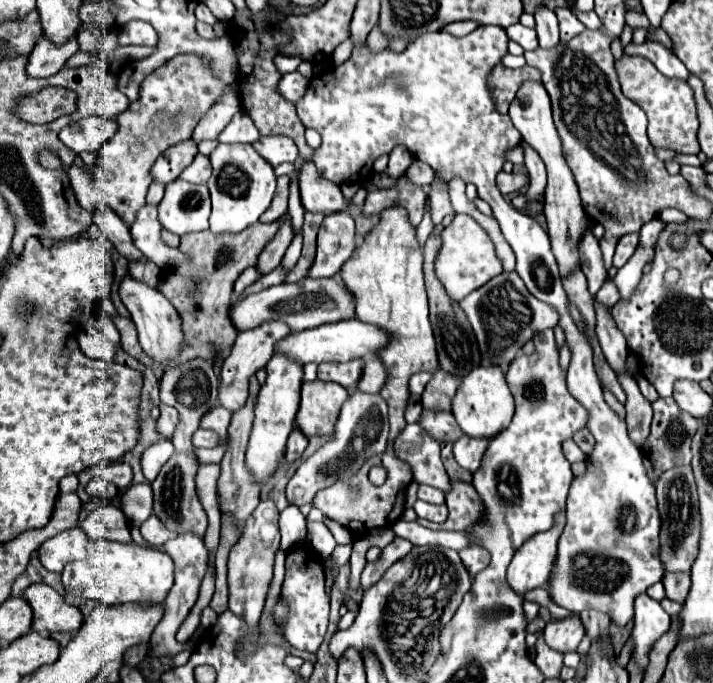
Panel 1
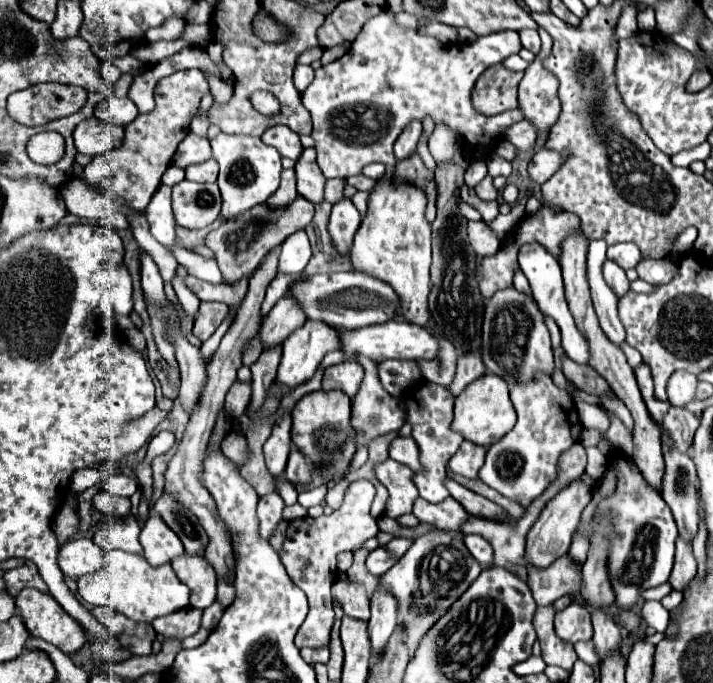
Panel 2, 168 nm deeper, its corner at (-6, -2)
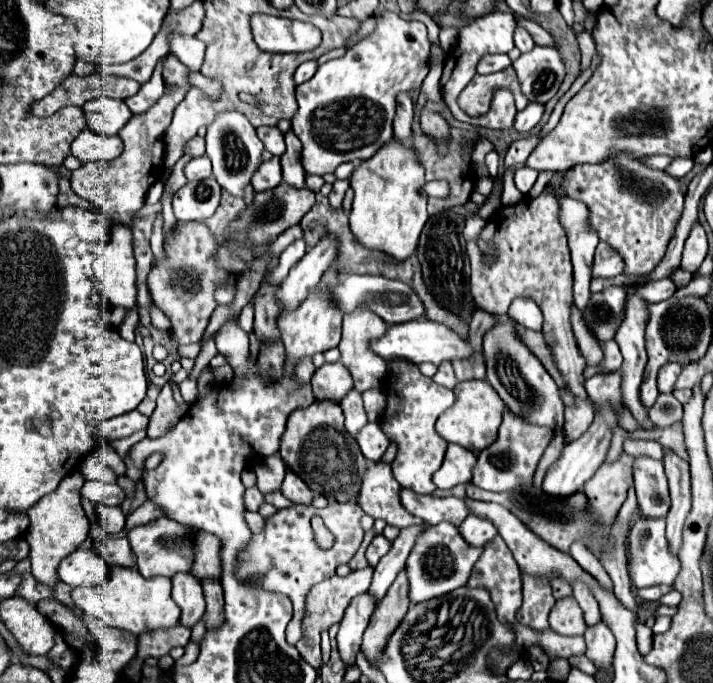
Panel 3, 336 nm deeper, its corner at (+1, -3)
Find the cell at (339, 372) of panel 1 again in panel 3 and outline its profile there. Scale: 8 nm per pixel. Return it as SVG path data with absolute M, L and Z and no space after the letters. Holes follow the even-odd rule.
M335 362L317 368L311 378L311 386L313 386L315 400L339 402L353 388L353 380L347 368L341 362Z

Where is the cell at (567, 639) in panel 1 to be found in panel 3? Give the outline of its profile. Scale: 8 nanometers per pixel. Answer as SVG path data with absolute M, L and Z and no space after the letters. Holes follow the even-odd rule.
M573 596L555 602L549 614L549 626L565 636L583 636L587 624L583 620L583 610L579 608L579 604L575 604Z

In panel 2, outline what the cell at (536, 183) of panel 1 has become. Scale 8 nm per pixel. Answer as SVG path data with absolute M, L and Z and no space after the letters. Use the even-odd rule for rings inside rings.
M524 119L506 131L504 139L508 139L510 143L514 143L520 151L530 151L536 145L536 135L534 135L534 127L530 127L530 123L526 123Z

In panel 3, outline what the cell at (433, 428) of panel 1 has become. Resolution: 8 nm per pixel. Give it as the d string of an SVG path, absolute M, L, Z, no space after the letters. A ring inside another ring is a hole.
M403 360L391 362L383 390L387 390L387 406L379 424L385 436L397 444L397 456L391 462L391 472L403 488L409 488L419 494L431 494L437 488L431 476L439 470L447 450L447 442L435 432L433 426L437 418L453 404L455 394L453 390L443 388L431 378L423 376L417 364Z

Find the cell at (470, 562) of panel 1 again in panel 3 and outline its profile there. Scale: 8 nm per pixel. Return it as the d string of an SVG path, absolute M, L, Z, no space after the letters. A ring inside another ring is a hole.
M469 514L463 520L463 524L459 526L459 532L471 546L485 546L489 540L497 536L497 528L493 526L493 522L475 514Z

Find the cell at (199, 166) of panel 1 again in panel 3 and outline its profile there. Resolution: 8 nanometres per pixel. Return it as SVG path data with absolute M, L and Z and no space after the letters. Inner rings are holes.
M207 156L201 158L193 158L187 166L185 166L185 176L189 182L199 182L211 176L211 160Z

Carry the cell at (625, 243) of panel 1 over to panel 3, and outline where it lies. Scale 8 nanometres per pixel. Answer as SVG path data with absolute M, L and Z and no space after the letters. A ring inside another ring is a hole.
M601 242L595 250L591 278L613 278L613 276L621 274L621 270L623 270L621 256L609 244Z

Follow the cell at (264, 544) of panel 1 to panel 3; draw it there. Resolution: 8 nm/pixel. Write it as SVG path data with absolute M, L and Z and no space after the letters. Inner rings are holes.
M257 486L245 488L245 508L247 508L247 510L257 512L257 510L259 510L259 506L261 506L263 502L265 502L265 500L263 500L263 494L259 492L259 488L257 488Z

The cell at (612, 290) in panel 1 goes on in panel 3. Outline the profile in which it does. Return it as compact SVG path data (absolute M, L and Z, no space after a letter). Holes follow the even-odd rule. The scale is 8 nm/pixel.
M663 278L663 280L657 280L657 282L645 284L645 286L637 286L637 292L639 292L645 300L649 300L649 302L667 300L669 296L673 296L675 290L677 290L677 286L673 284L671 278Z

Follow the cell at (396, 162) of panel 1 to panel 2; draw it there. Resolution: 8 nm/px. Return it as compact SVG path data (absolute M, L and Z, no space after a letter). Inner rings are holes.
M410 123L410 127L406 127L406 131L402 131L398 141L394 143L394 155L398 161L416 153L420 133L422 133L422 123Z

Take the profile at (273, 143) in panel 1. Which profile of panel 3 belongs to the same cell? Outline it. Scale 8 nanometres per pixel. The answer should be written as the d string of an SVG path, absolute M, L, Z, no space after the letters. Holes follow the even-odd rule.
M259 126L257 128L257 136L259 140L265 144L265 150L281 156L285 152L285 142L283 142L283 134L279 132L277 126Z

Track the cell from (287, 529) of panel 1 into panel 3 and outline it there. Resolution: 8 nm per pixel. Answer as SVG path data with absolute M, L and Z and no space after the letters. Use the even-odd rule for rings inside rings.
M279 454L269 456L269 458L261 458L259 464L255 464L253 468L255 468L255 474L257 474L257 486L263 494L281 488L287 466L285 466L285 462L281 460Z

